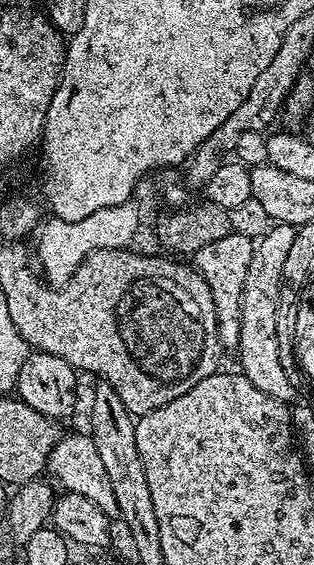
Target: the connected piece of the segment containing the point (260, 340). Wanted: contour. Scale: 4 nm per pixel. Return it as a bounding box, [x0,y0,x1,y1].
[237,224,296,402]

